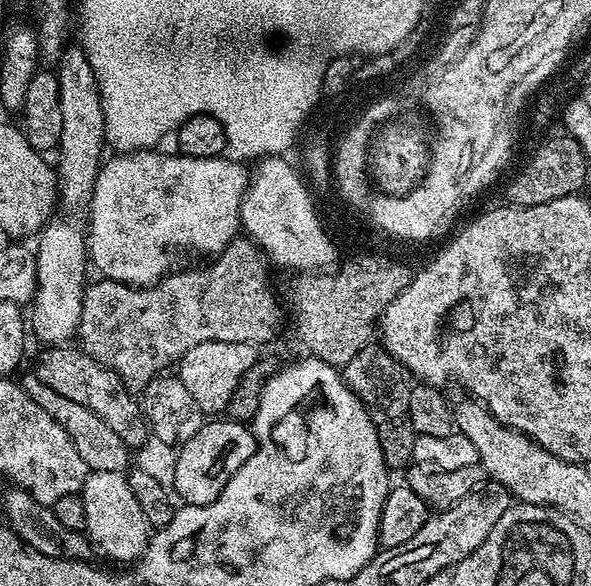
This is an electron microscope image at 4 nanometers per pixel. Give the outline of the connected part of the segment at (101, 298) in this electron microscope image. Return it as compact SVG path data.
M237 236L211 262L213 263L206 267L205 270L188 270L185 274L175 274L175 272L172 272L161 278L159 282L153 282L150 286L127 286L125 282L110 282L107 280L96 280L100 282L94 283L93 286L92 283L85 285L84 303L82 304L80 325L78 327L78 339L80 338L80 342L78 342L79 349L92 357L100 366L105 366L105 368L117 374L129 392L142 392L153 378L157 377L161 372L167 371L164 369L167 368L168 362L172 362L172 364L179 363L181 356L190 348L194 348L194 344L218 342L250 344L257 348L263 347L262 344L268 343L275 336L278 326L276 300L273 294L268 292L269 263L266 261L263 251L250 238Z

